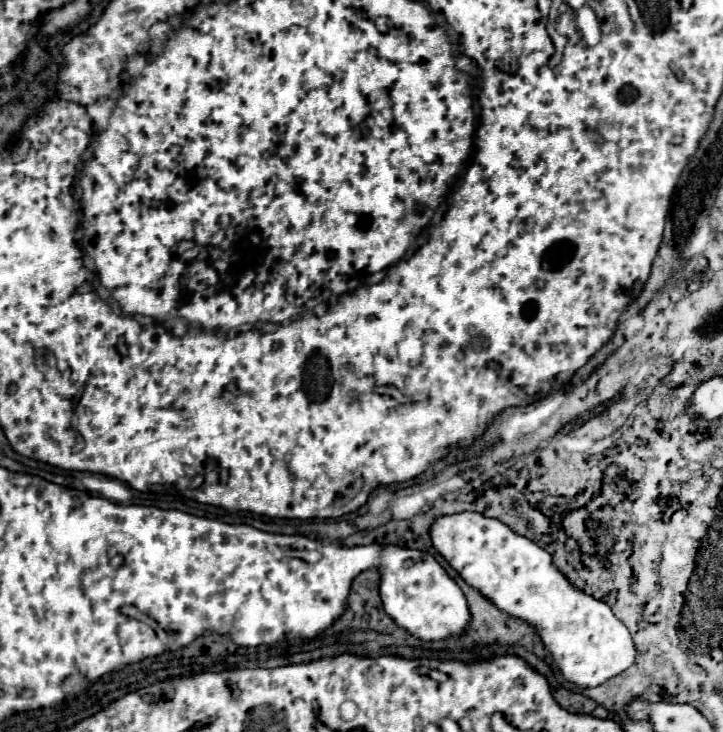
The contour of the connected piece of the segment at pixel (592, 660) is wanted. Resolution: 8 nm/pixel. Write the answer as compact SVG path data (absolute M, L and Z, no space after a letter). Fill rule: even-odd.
M457 512L457 514L439 516L433 520L429 528L429 536L435 550L451 564L451 568L459 572L459 576L467 584L477 588L485 598L493 600L495 606L499 606L503 612L517 616L539 630L545 646L553 654L555 664L559 666L563 676L573 684L581 688L599 686L633 664L637 652L625 624L615 618L615 614L605 602L595 600L593 596L587 596L581 590L573 588L569 580L553 566L551 556L535 542L515 534L499 520L487 518L481 512Z

